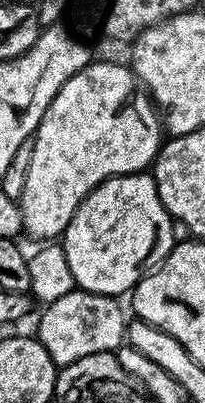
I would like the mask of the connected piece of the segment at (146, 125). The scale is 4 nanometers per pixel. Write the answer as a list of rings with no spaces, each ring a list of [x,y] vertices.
[[[93,60],[85,68],[81,68],[77,71],[77,73],[60,88],[57,92],[57,96],[53,96],[53,104],[49,104],[49,108],[45,112],[41,124],[36,128],[33,135],[33,156],[29,160],[29,172],[25,176],[25,188],[21,192],[19,199],[17,199],[19,207],[21,208],[21,220],[23,221],[26,237],[45,238],[41,240],[58,239],[60,235],[62,235],[63,229],[69,224],[69,220],[73,220],[73,212],[77,212],[81,200],[85,200],[85,196],[89,192],[93,192],[93,188],[97,188],[101,185],[106,178],[116,178],[118,174],[137,174],[146,171],[148,167],[154,163],[155,157],[159,155],[159,147],[161,145],[159,130],[161,134],[160,115],[153,109],[153,103],[150,97],[141,89],[141,83],[139,79],[136,78],[135,71],[131,69],[130,65],[123,63],[122,66],[119,62],[99,62],[99,60]]]

